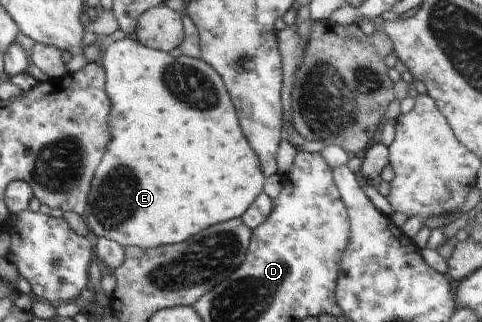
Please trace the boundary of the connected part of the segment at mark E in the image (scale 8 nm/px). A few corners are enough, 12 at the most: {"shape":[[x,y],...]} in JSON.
{"shape":[[133,35],[89,231],[125,250],[242,217],[266,176],[218,72]]}

